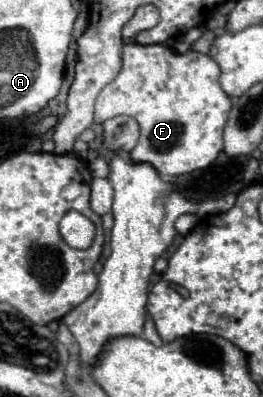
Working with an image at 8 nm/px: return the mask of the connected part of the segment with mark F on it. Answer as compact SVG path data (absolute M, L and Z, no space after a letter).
M130 42L124 46L122 72L110 84L106 84L104 90L100 92L100 96L96 98L96 116L94 118L98 124L108 118L120 116L120 114L136 118L140 124L142 136L140 136L136 148L132 150L130 160L132 162L150 162L164 178L202 170L202 168L210 166L224 148L222 132L224 132L224 124L228 120L228 112L232 108L232 100L220 88L218 78L220 78L218 64L206 54L198 54L198 52L178 54L166 44L144 46L144 44Z

